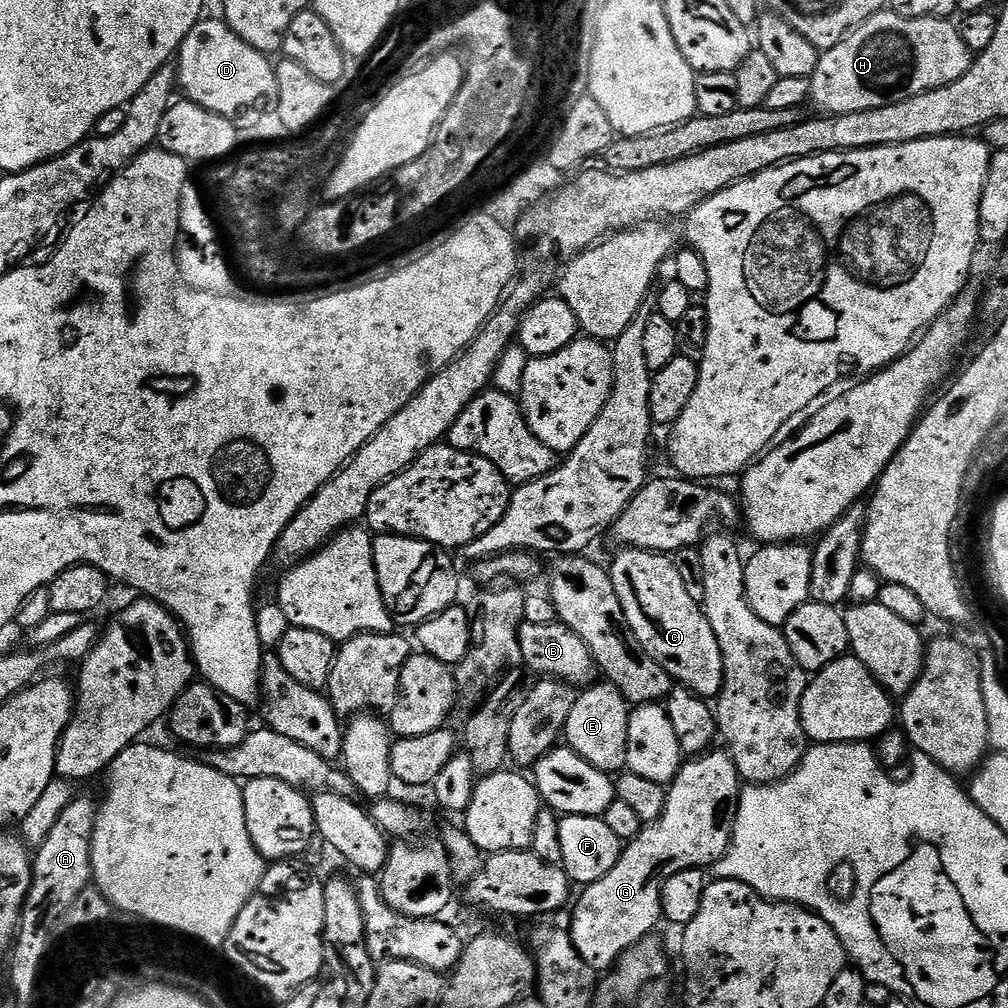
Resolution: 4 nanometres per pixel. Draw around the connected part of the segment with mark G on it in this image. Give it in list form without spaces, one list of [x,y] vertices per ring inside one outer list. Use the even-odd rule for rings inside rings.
[[[709,750],[695,758],[689,759],[687,762],[681,763],[680,773],[673,778],[671,784],[667,785],[668,797],[666,798],[666,810],[662,810],[662,818],[658,818],[652,824],[645,824],[644,829],[636,835],[635,840],[629,840],[623,845],[618,862],[614,866],[614,870],[610,870],[610,874],[606,874],[602,878],[598,878],[598,882],[587,885],[583,889],[584,892],[575,897],[574,905],[576,909],[572,912],[572,928],[570,927],[570,935],[574,946],[582,954],[582,958],[594,969],[608,970],[615,965],[616,961],[620,959],[624,953],[628,952],[638,943],[639,940],[644,939],[653,931],[652,928],[656,923],[661,923],[662,913],[660,910],[660,899],[662,898],[662,886],[666,882],[666,878],[670,878],[674,874],[678,874],[678,870],[690,870],[691,868],[707,869],[713,864],[717,864],[721,858],[728,852],[728,847],[732,841],[734,834],[734,822],[738,814],[738,802],[740,801],[740,794],[742,791],[742,781],[740,778],[740,771],[736,769],[736,763],[728,755],[727,751]]]

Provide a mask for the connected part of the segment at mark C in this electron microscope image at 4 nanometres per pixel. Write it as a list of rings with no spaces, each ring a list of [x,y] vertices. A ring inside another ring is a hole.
[[[625,547],[610,563],[610,575],[618,594],[618,602],[622,602],[626,622],[630,622],[630,630],[634,630],[634,638],[644,644],[646,651],[668,671],[677,685],[689,688],[697,696],[719,697],[720,687],[724,684],[722,650],[718,646],[718,638],[714,638],[714,630],[710,630],[710,622],[704,616],[703,607],[697,600],[690,598],[686,585],[678,575],[675,559],[663,552]]]

